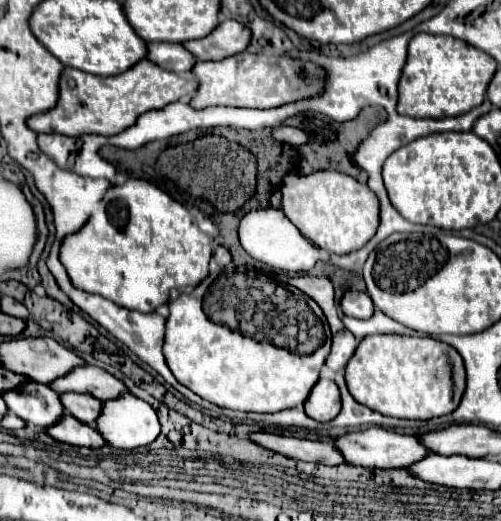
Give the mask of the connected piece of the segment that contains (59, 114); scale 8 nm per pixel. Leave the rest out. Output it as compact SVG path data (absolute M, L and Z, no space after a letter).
M142 60L138 68L130 68L122 76L94 76L88 72L78 72L74 68L66 68L62 74L62 88L60 88L60 102L58 108L52 108L46 114L32 116L28 120L34 132L46 134L64 134L80 138L84 134L102 134L102 136L116 136L126 128L134 126L136 120L150 112L162 110L164 106L178 102L184 96L194 96L198 90L196 80L188 80L178 76L176 72L164 70L150 60Z

